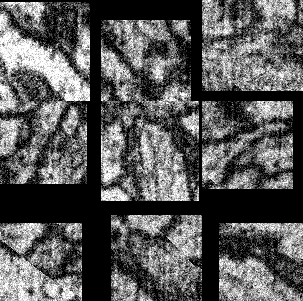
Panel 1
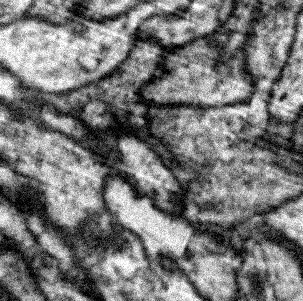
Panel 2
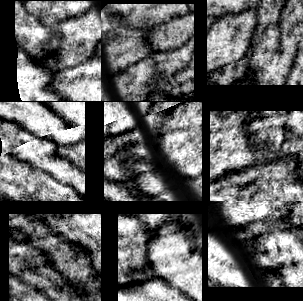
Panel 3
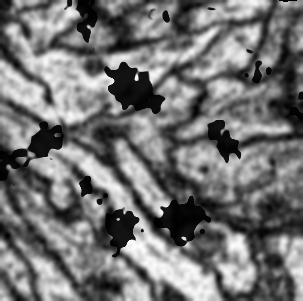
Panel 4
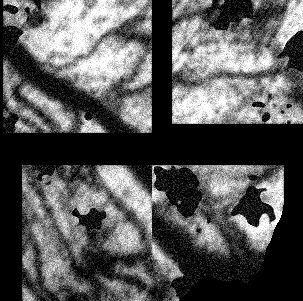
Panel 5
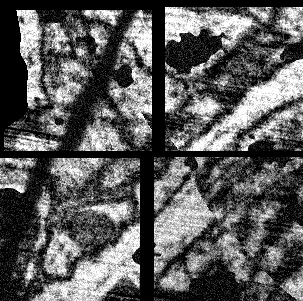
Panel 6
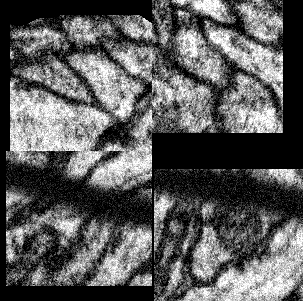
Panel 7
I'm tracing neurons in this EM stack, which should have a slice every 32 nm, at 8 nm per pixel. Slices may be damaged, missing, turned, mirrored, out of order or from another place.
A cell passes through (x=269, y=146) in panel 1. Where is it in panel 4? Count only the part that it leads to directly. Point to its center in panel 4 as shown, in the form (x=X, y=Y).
(x=233, y=52)

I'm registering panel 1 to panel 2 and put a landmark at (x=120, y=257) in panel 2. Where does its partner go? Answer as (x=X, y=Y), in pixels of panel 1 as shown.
(x=178, y=82)

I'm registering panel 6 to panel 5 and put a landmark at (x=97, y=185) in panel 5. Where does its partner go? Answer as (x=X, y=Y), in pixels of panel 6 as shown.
(x=210, y=235)

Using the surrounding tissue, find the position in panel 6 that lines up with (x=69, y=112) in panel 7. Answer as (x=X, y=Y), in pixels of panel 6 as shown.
(x=195, y=17)

